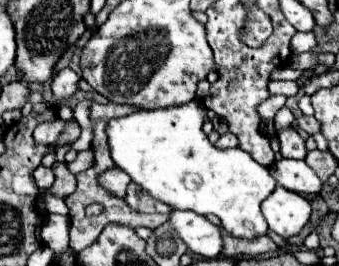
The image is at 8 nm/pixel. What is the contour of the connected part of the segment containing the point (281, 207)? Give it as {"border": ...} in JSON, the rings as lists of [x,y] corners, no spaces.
{"border":[[[277,186],[273,194],[263,200],[261,210],[269,228],[283,238],[295,236],[311,216],[311,204],[299,194],[289,192],[281,186]]]}

